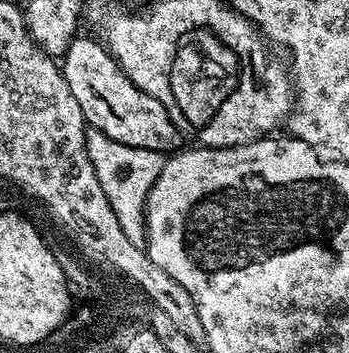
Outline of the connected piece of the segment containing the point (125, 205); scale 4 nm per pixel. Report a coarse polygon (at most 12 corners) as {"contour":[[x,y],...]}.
{"contour":[[103,130],[84,136],[98,184],[137,244],[144,206],[165,159],[118,144]]}

